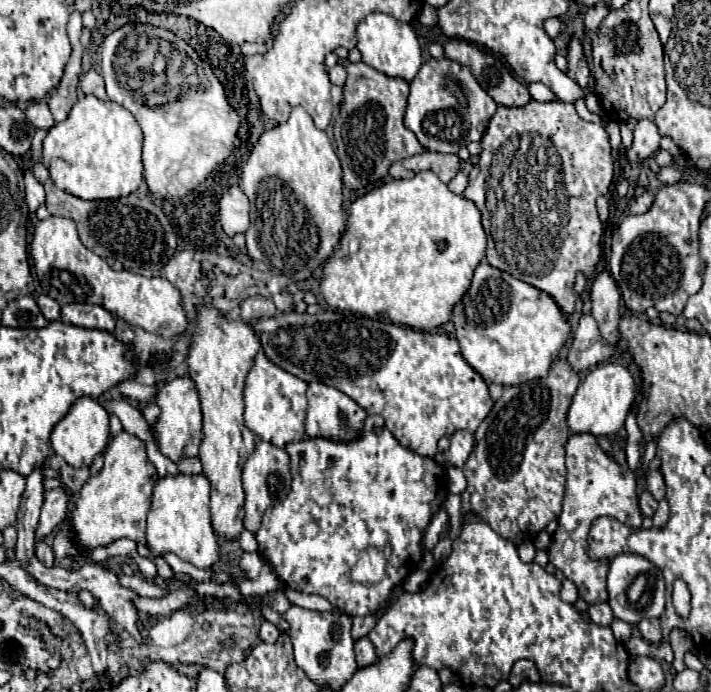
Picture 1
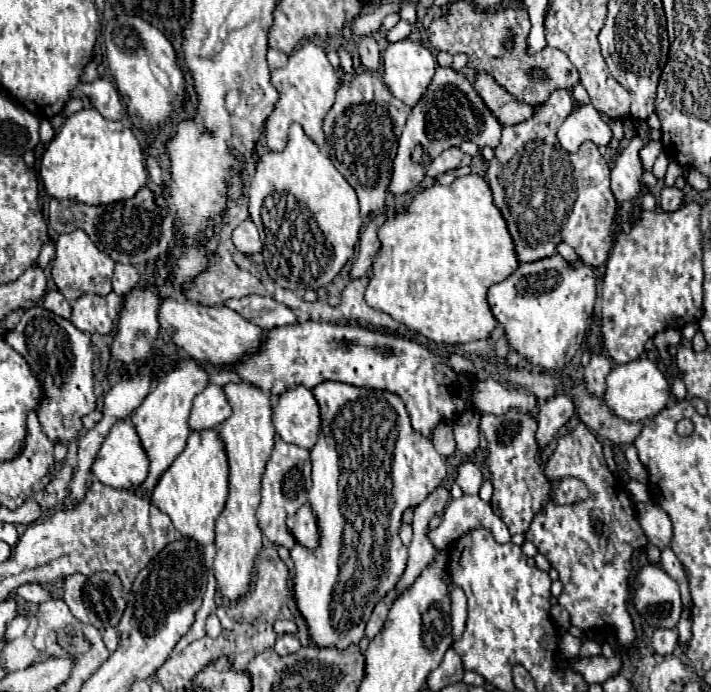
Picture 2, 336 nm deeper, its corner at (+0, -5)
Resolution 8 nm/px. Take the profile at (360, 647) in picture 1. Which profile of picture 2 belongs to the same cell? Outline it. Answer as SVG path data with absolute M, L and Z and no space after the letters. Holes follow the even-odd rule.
M380 600L376 604L376 608L374 608L374 612L372 612L370 620L368 620L368 626L366 626L366 638L368 640L372 640L382 630L382 626L386 622L386 616L388 616L388 610L390 610L390 606L384 600Z

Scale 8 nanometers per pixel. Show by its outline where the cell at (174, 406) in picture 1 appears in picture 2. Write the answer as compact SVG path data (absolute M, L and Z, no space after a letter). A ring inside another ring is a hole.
M208 384L196 398L190 410L190 430L212 430L218 428L228 416L232 414L228 400L224 398L224 392L216 384Z

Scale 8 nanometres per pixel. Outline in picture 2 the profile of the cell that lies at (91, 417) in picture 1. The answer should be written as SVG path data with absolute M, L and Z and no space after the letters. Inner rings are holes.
M118 420L110 428L110 432L104 438L102 448L92 464L92 474L96 476L96 480L100 480L102 484L112 486L112 488L138 488L140 482L144 482L144 478L148 474L148 458L140 446L140 438L130 422Z

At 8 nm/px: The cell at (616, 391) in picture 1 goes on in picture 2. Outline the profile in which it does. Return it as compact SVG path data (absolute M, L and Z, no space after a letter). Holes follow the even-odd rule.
M638 358L628 364L614 366L606 378L604 402L608 404L614 416L626 422L640 422L646 418L654 418L668 404L668 400L670 400L668 382L664 374L658 370L658 366L648 358Z

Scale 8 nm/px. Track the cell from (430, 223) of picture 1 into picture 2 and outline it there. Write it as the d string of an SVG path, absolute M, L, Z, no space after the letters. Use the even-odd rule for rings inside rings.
M468 174L454 180L452 186L434 184L430 188L418 190L410 202L406 202L404 212L392 214L378 228L380 250L372 260L370 280L364 292L366 302L380 312L390 314L394 320L406 324L410 330L422 334L436 344L466 344L474 340L486 340L496 326L496 320L486 302L486 292L492 284L502 282L510 276L520 262L512 250L512 238L508 238L508 228L500 210L492 202L492 192L488 182L478 174Z

